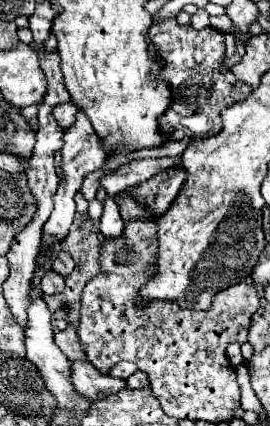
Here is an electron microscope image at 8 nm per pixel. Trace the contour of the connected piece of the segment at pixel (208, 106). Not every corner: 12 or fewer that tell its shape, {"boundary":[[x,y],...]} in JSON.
{"boundary":[[154,23],[174,141],[222,129],[220,111],[252,87],[220,71],[224,35]]}

